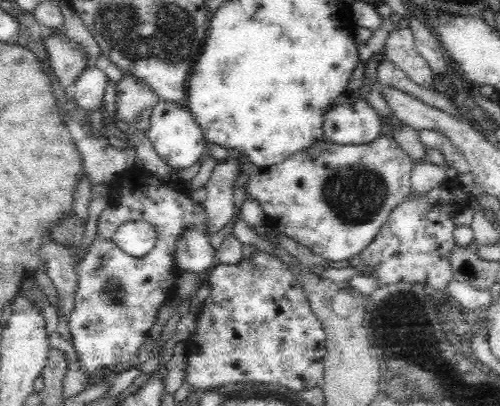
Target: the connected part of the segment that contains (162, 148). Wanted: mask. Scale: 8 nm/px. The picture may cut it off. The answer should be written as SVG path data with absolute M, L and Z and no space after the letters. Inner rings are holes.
M159 100L155 105L150 116L147 135L161 160L177 171L202 162L207 153L205 135L200 124L197 124L190 111L171 101Z

